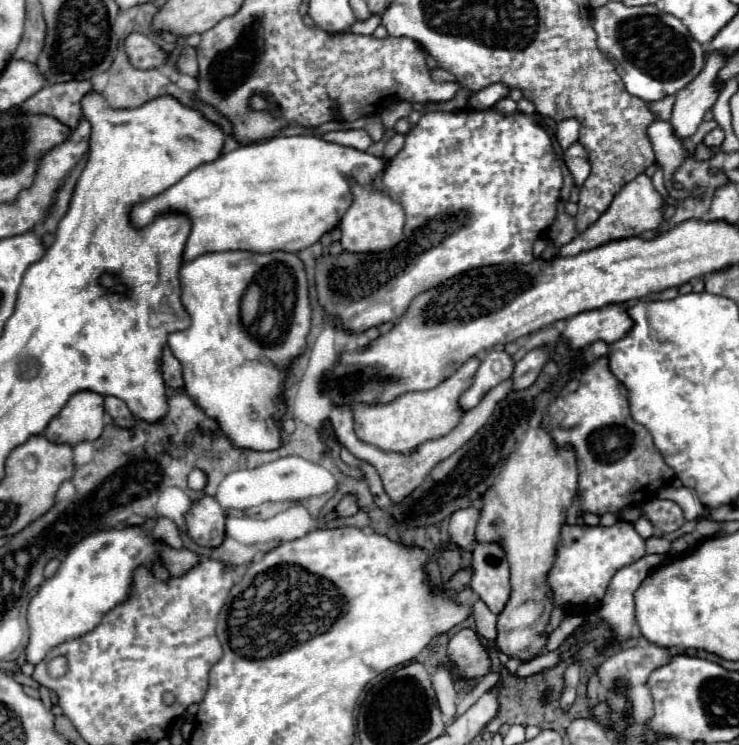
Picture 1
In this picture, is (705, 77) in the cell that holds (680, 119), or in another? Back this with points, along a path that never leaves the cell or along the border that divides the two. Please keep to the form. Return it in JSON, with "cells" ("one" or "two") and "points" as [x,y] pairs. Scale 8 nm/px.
{"cells":"one","points":[[692,97]]}

